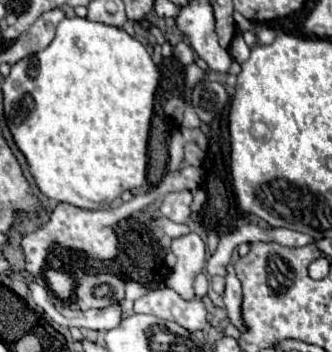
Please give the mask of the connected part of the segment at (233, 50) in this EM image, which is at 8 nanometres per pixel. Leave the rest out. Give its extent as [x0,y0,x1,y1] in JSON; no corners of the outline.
[228,31,250,63]

